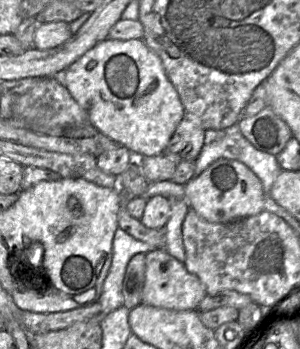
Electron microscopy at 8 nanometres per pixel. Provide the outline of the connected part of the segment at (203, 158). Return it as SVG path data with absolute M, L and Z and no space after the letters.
M233 129L220 140L204 144L195 160L194 176L200 175L210 164L221 158L236 160L246 165L260 179L267 195L282 171L274 155L258 150L240 131Z

